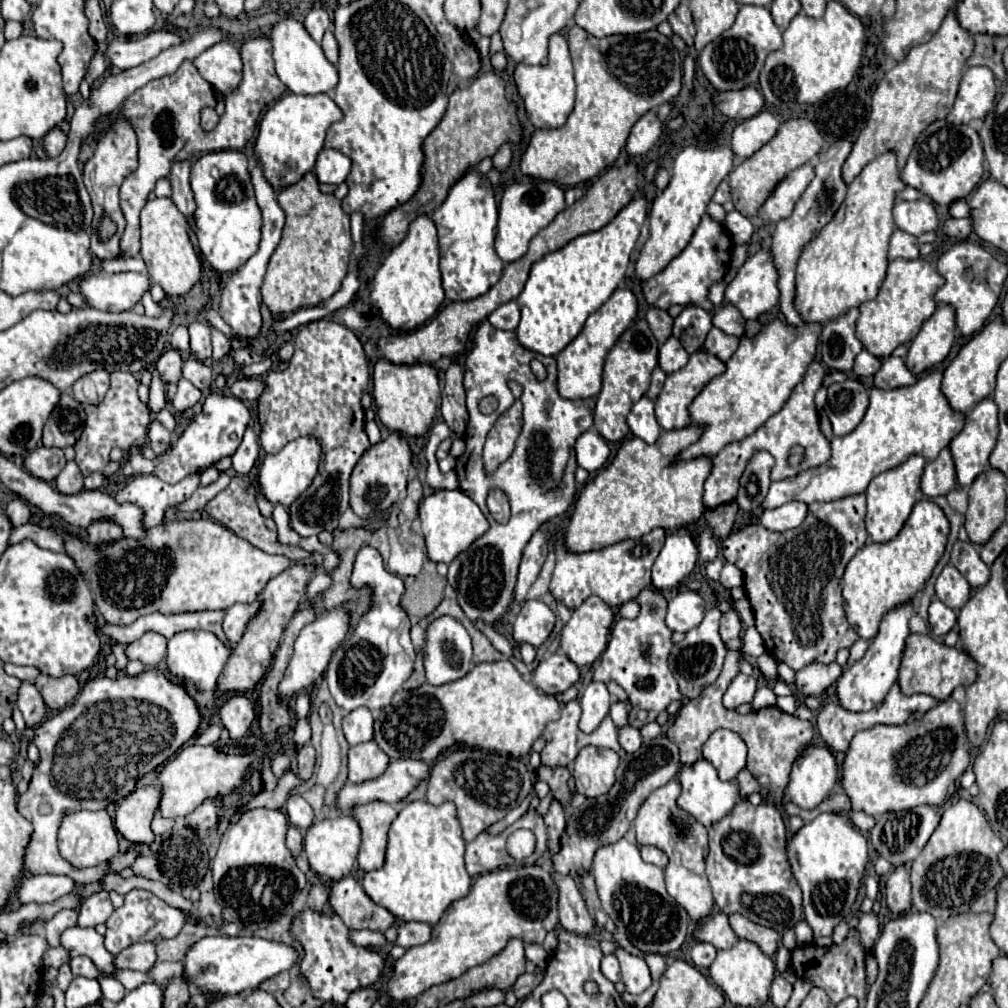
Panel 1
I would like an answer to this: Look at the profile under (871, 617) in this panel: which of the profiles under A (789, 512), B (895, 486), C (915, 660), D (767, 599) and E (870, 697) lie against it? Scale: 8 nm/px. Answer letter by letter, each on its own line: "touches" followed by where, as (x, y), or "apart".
A: apart
B: touches (899, 530)
C: apart
D: touches (842, 593)
E: touches (887, 613)

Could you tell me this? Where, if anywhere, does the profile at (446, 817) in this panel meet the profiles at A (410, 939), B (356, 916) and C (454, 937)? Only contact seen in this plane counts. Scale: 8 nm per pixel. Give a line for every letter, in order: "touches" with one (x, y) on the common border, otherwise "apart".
A: touches (417, 921)
B: touches (375, 902)
C: touches (454, 901)

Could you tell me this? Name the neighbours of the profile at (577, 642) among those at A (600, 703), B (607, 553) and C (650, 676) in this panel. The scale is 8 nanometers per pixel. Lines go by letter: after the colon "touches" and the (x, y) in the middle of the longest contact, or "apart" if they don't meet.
A: apart
B: touches (601, 599)
C: touches (607, 642)

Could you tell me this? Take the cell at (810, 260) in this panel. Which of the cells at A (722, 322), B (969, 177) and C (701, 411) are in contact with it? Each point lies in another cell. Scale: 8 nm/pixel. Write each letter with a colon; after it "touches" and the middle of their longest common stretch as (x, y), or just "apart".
A: apart
B: touches (901, 179)
C: touches (814, 323)

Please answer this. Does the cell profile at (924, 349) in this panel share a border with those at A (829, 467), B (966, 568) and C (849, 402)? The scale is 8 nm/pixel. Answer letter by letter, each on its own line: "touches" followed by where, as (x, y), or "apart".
A: touches (926, 372)
B: apart
C: apart

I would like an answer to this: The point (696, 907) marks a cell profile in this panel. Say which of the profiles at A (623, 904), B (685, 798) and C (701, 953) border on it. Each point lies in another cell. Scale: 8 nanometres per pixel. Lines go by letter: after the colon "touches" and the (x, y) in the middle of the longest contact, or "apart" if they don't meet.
A: touches (675, 899)
B: touches (682, 809)
C: apart

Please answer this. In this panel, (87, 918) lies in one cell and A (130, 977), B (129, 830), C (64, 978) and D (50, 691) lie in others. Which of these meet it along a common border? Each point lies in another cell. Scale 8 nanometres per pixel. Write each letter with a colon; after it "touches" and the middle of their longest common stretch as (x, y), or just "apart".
A: apart
B: apart
C: apart
D: apart

